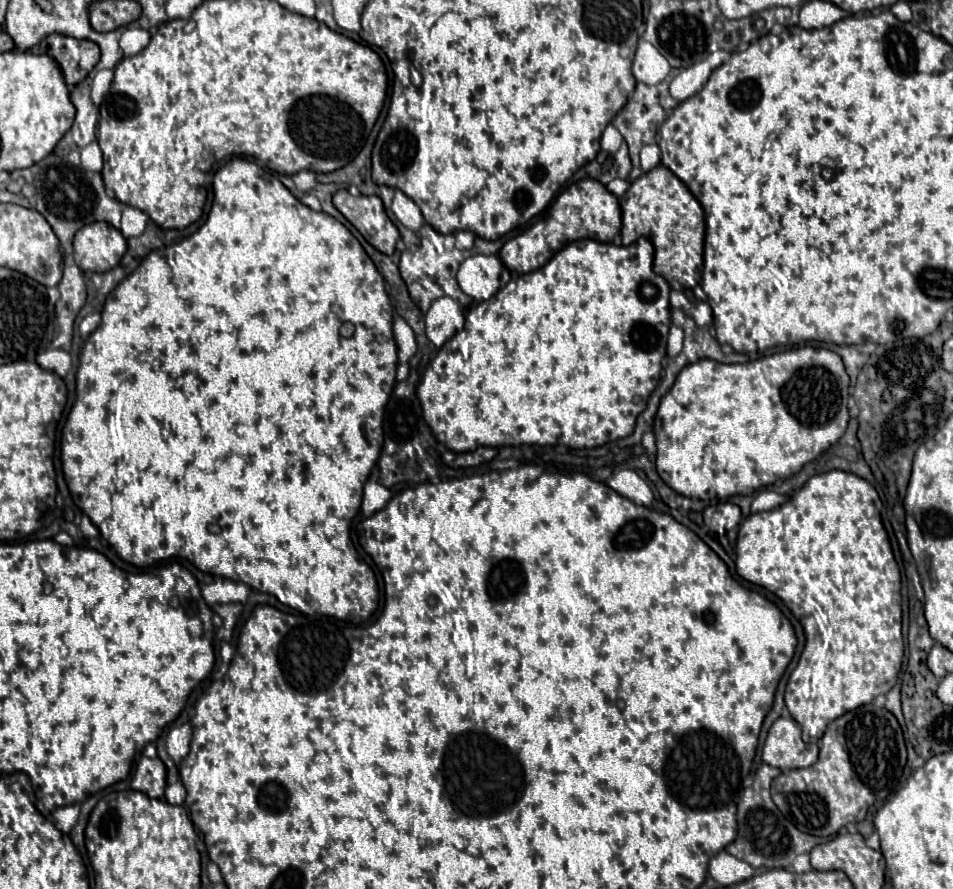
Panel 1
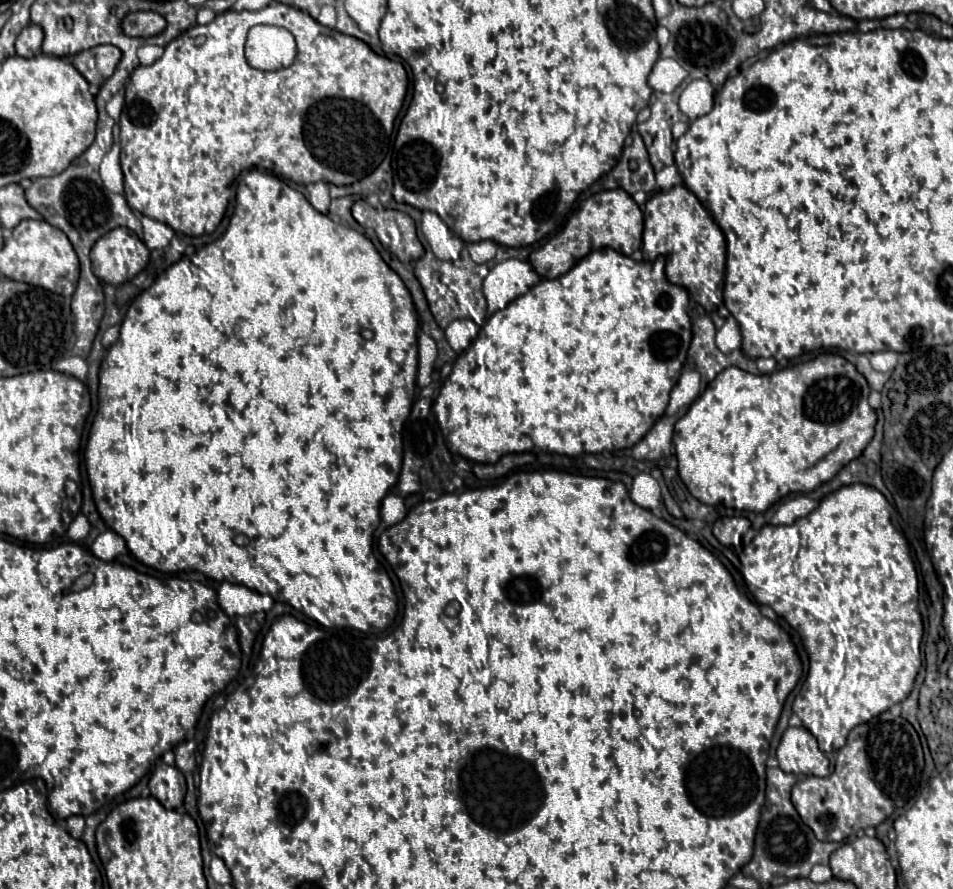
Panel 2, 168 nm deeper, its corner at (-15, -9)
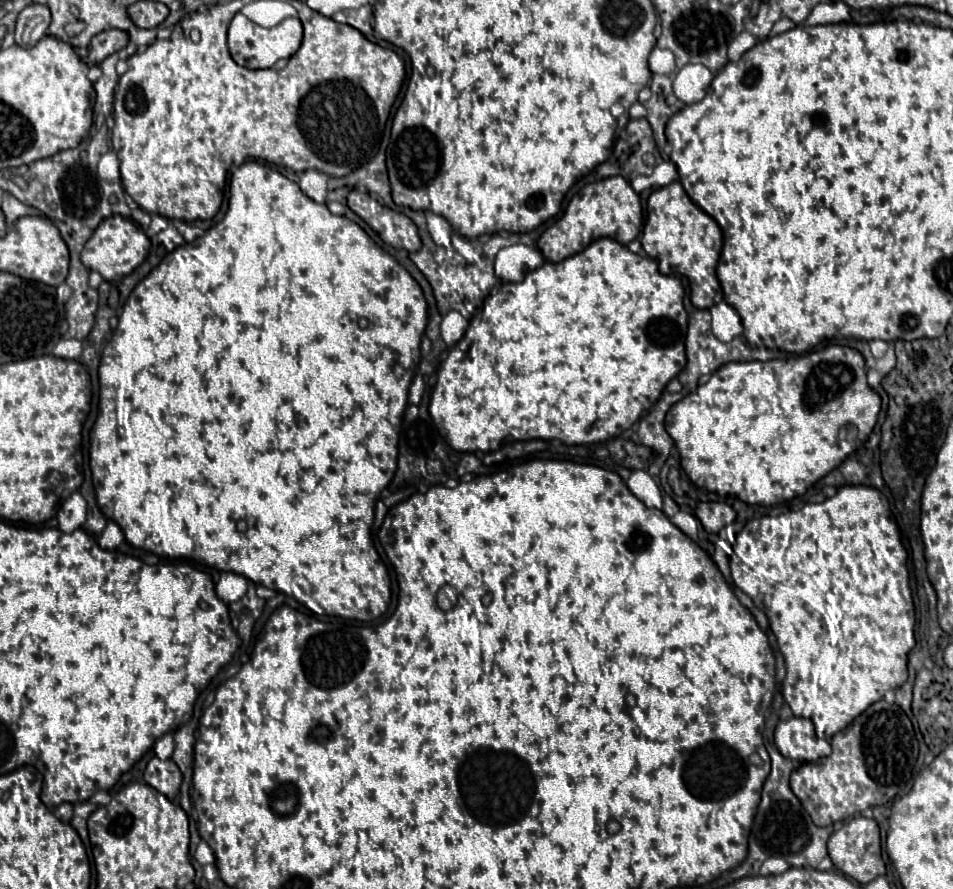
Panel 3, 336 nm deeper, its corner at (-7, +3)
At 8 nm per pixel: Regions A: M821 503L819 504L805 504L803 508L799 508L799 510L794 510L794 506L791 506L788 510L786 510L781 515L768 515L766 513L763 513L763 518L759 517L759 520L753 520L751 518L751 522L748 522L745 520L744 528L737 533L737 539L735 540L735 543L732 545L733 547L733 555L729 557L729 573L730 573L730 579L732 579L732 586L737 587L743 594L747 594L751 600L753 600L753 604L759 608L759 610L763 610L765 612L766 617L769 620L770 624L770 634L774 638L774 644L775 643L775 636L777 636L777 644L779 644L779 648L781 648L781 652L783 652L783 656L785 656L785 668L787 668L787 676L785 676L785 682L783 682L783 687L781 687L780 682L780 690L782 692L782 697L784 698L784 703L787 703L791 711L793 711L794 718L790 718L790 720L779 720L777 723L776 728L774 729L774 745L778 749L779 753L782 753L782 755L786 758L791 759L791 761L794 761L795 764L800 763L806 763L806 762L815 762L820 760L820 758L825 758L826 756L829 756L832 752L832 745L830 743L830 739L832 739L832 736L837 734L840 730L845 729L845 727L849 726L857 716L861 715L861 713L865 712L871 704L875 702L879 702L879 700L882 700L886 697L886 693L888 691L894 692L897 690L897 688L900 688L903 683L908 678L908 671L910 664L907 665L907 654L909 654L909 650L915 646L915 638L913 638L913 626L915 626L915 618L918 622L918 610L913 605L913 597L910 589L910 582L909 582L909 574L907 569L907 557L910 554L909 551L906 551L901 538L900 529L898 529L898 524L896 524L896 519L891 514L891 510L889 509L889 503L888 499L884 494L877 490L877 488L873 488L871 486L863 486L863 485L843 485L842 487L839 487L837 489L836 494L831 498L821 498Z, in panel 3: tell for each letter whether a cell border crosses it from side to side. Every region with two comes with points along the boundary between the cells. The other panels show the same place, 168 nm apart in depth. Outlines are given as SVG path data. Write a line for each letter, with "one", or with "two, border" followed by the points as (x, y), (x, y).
A: two, border (794, 717), (806, 717), (813, 724), (815, 733), (820, 738), (828, 740)

